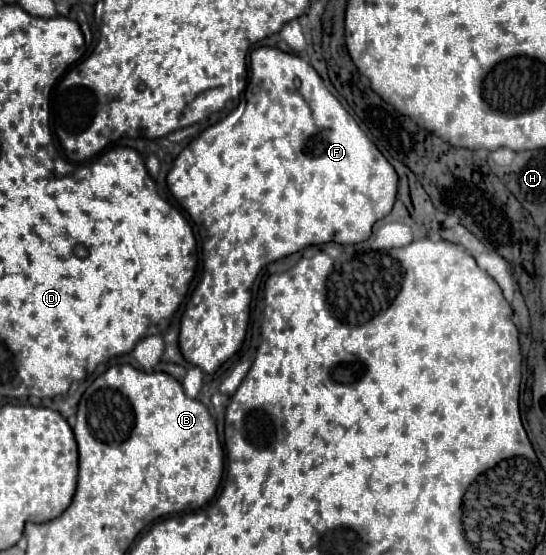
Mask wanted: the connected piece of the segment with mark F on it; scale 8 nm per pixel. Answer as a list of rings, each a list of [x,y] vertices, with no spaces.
[[[258,47],[258,49],[254,49],[254,51],[250,53],[250,85],[246,87],[246,111],[244,111],[244,115],[240,117],[240,121],[238,121],[232,129],[226,129],[222,123],[216,123],[216,125],[208,127],[206,131],[202,131],[202,133],[200,133],[200,135],[198,135],[198,137],[196,137],[196,139],[194,139],[194,141],[180,153],[180,155],[178,155],[178,159],[174,161],[174,167],[172,167],[170,173],[168,173],[168,189],[170,189],[170,193],[176,197],[176,201],[188,211],[188,215],[192,217],[192,221],[198,225],[198,233],[200,233],[200,239],[202,239],[202,263],[204,263],[204,273],[202,273],[202,279],[200,279],[198,287],[194,289],[190,301],[186,303],[186,311],[184,311],[184,315],[182,315],[182,327],[180,327],[180,351],[182,351],[184,359],[190,361],[192,365],[198,365],[198,367],[200,367],[202,371],[206,371],[206,373],[214,373],[222,363],[226,363],[226,361],[228,361],[228,359],[242,347],[242,341],[244,341],[244,337],[246,337],[248,317],[250,317],[250,301],[252,301],[250,289],[252,289],[252,283],[254,283],[254,279],[258,277],[258,273],[260,273],[268,263],[272,263],[272,261],[276,261],[276,259],[282,259],[282,257],[288,257],[288,255],[296,253],[296,251],[302,251],[302,249],[306,249],[306,247],[310,247],[310,245],[322,245],[322,243],[328,243],[328,241],[334,241],[334,243],[340,243],[340,245],[366,241],[366,239],[372,235],[372,227],[374,227],[374,223],[380,221],[384,215],[390,213],[390,209],[392,209],[392,205],[394,205],[394,201],[396,201],[396,187],[398,187],[398,175],[396,175],[394,167],[386,161],[386,157],[378,151],[378,147],[368,139],[368,135],[360,129],[360,125],[348,115],[348,111],[342,107],[342,103],[340,103],[340,101],[338,101],[338,99],[324,87],[320,75],[314,71],[314,67],[312,67],[310,63],[306,63],[306,61],[304,61],[302,57],[298,57],[298,55],[284,53],[284,51],[276,49],[276,47]]]

